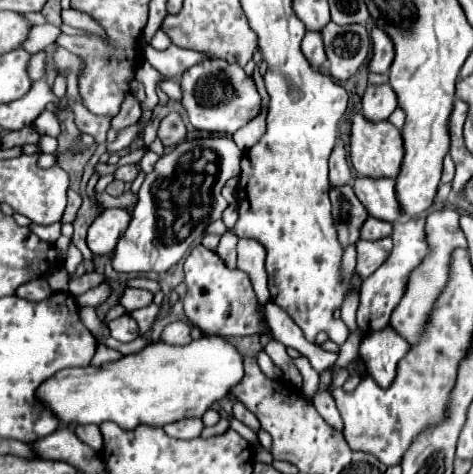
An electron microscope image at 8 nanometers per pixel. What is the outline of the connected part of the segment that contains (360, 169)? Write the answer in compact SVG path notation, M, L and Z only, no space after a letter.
M363 115L353 117L351 125L351 163L361 177L391 177L399 175L403 165L403 137L399 137L399 129L395 129L389 121L371 123Z

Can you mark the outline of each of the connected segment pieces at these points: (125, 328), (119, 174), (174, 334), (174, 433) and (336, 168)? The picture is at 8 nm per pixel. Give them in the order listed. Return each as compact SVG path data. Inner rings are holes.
M129 315L109 321L109 329L111 329L111 337L115 337L117 341L127 343L127 341L135 341L139 337L139 325Z
M121 165L121 167L115 169L115 179L121 179L125 183L133 183L135 177L137 177L135 165Z
M181 321L169 323L161 333L161 341L169 343L169 345L187 345L191 341L189 329L191 329L189 323L181 323Z
M183 419L171 425L165 425L163 429L169 437L175 437L175 439L195 439L203 431L203 423L201 419Z
M339 141L339 145L335 145L331 159L329 159L329 179L331 185L345 185L351 181L351 165L347 161L347 151L343 141Z

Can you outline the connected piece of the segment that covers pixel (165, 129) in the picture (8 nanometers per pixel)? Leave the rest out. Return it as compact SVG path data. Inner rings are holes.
M171 111L167 117L161 119L157 137L161 139L161 143L165 147L179 145L181 141L185 141L185 135L187 135L187 129L185 129L185 123L177 111Z

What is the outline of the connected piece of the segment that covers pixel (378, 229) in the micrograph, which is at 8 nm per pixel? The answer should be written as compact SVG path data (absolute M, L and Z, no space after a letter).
M369 217L361 227L361 239L369 239L369 241L377 241L379 237L387 237L391 233L393 233L393 225L383 223L375 217Z

